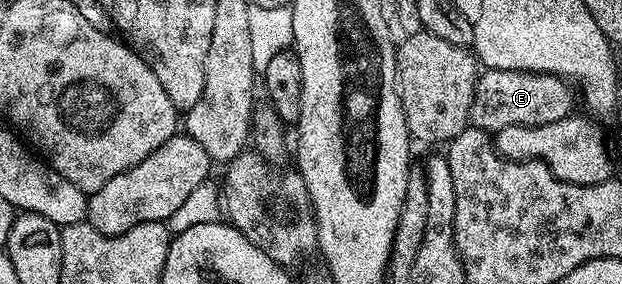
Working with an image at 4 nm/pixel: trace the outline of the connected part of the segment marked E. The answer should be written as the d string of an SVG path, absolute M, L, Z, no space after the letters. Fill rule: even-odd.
M482 69L477 76L477 87L475 88L475 100L473 107L469 113L472 125L476 129L484 130L486 132L496 132L503 128L511 128L515 124L523 124L524 126L538 126L539 124L555 124L555 120L563 120L568 118L570 114L574 113L575 106L573 106L573 98L575 102L575 90L570 83L566 82L564 78L557 78L553 74L536 74L535 72L527 72L526 70L486 70Z

